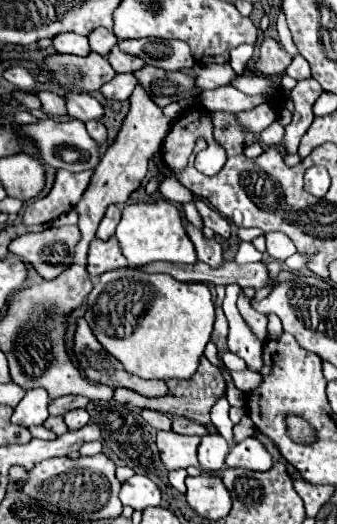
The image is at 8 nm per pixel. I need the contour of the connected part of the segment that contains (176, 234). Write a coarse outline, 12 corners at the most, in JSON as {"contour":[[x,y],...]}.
{"contour":[[127,204],[115,236],[129,266],[193,264],[179,206]]}

